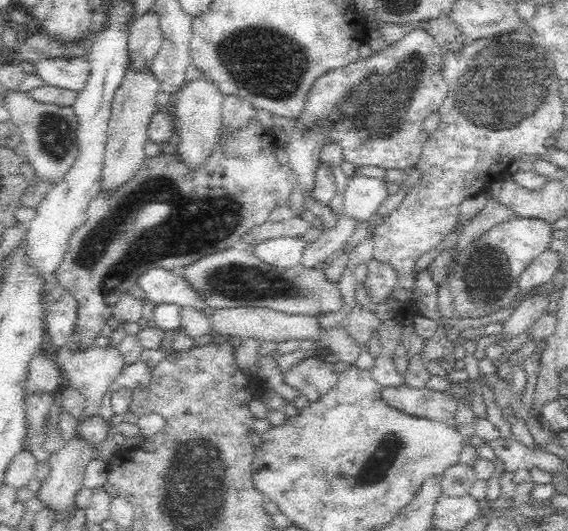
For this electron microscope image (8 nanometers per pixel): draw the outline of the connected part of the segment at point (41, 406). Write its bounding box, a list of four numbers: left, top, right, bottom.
[23,390,54,462]

